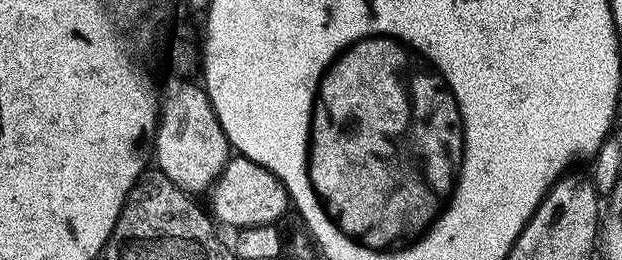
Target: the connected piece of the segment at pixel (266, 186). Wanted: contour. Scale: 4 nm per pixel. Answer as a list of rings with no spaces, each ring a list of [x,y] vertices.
[[[240,154],[230,155],[217,181],[208,193],[208,211],[218,225],[226,224],[232,230],[277,224],[285,211],[290,211],[291,201],[281,179],[271,170]]]

